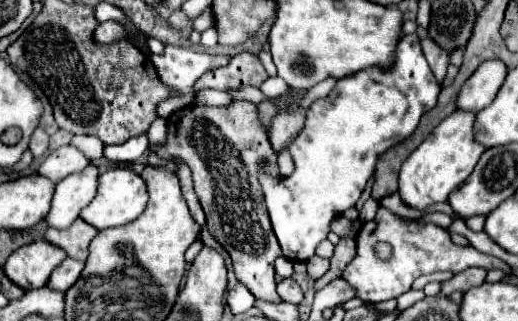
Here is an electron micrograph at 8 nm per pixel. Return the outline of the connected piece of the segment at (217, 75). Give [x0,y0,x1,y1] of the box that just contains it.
[198,52,268,90]

